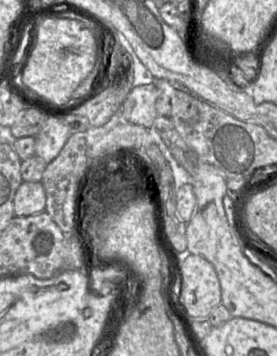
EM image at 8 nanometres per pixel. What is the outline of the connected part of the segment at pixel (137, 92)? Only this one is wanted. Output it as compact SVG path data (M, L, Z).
M144 83L131 89L120 107L120 115L130 123L152 128L156 118L158 89L153 83Z

